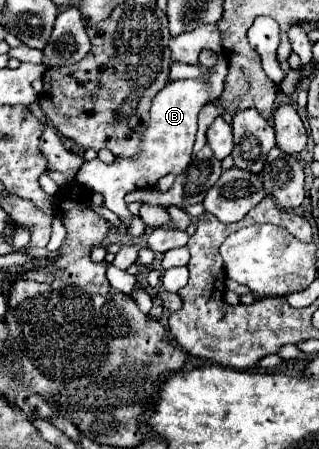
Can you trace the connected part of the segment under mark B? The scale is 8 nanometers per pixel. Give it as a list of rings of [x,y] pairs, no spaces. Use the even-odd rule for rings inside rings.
[[[219,52],[215,70],[209,70],[209,80],[203,78],[195,80],[173,80],[155,96],[151,104],[151,120],[143,132],[143,148],[134,158],[116,157],[111,166],[103,163],[99,158],[86,161],[79,168],[75,180],[87,186],[93,192],[101,192],[105,196],[105,206],[115,212],[123,222],[125,232],[129,232],[132,214],[124,201],[125,194],[133,192],[135,188],[149,188],[155,186],[159,178],[167,174],[181,174],[185,166],[191,162],[193,156],[193,142],[197,132],[197,114],[209,102],[217,100],[223,92],[223,78],[227,74],[227,58]]]

